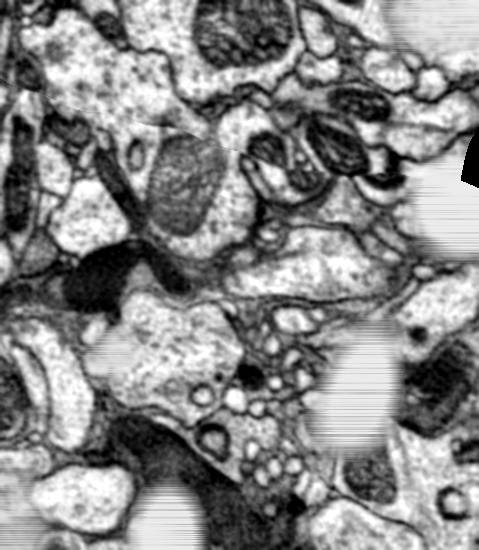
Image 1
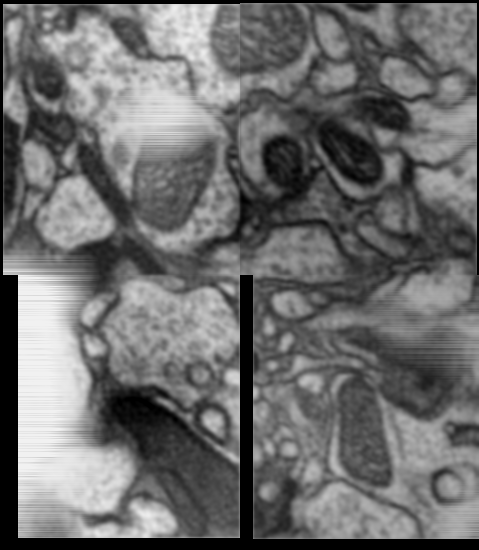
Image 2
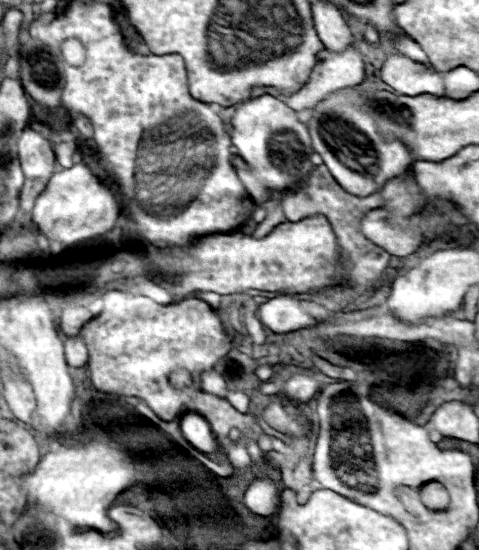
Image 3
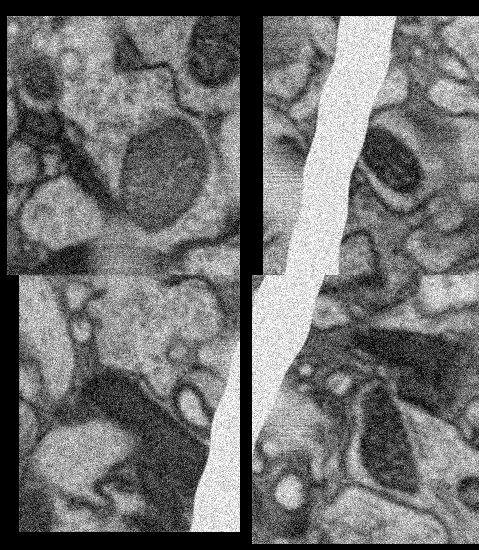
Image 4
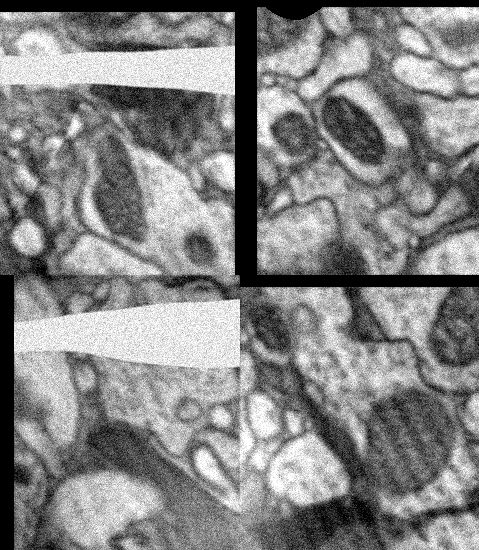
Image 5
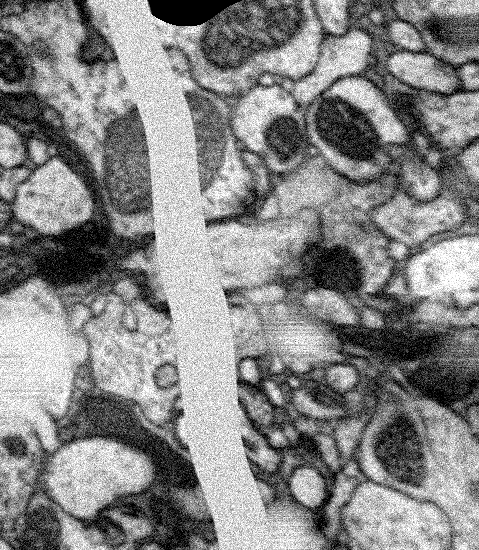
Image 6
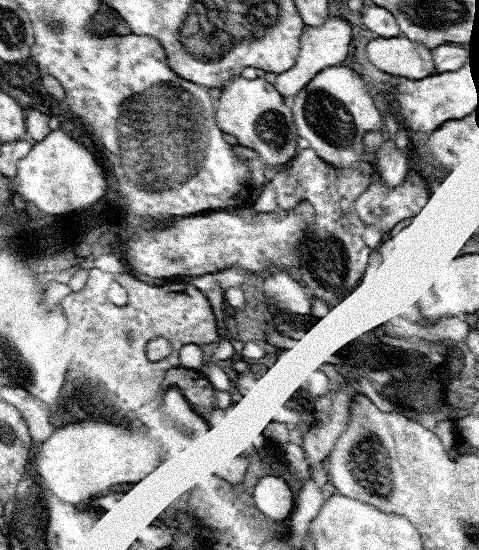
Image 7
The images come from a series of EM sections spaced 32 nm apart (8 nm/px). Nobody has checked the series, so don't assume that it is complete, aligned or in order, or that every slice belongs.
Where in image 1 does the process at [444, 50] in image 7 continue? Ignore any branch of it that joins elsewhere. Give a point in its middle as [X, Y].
[432, 85]

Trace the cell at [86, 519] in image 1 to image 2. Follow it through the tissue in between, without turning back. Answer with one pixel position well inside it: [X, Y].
[90, 480]

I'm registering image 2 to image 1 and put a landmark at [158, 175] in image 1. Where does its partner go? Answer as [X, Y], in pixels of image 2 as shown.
[142, 174]

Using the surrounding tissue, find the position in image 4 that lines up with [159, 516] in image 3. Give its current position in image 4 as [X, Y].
[147, 492]

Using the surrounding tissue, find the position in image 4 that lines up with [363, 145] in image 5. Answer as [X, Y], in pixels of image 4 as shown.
[398, 173]

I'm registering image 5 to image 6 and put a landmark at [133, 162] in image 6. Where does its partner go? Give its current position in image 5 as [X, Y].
[403, 442]

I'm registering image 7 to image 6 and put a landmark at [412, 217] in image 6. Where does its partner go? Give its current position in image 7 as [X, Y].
[382, 205]

